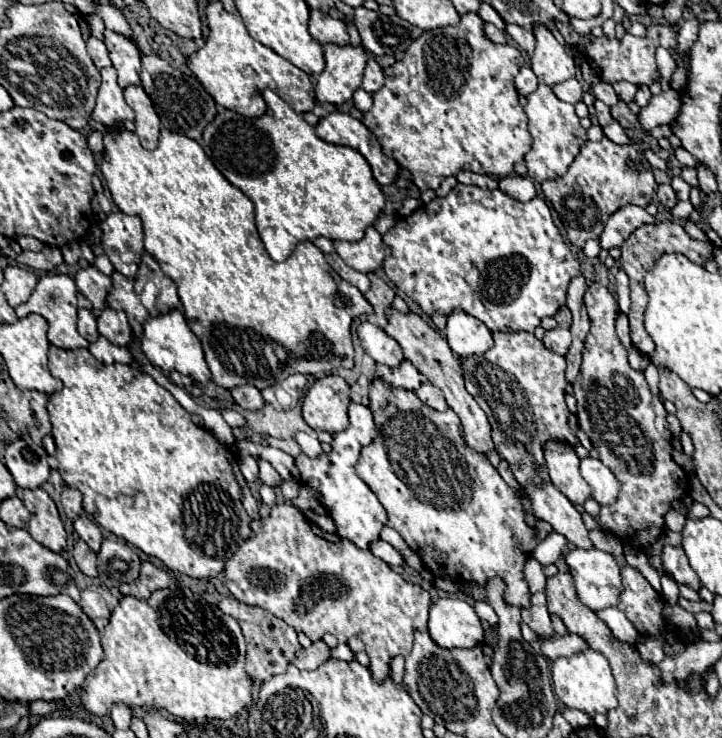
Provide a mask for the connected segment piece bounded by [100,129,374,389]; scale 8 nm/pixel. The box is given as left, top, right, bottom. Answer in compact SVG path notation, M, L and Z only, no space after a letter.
M162 129L160 133L160 143L154 151L146 151L138 137L130 131L118 131L116 137L112 135L106 135L104 137L104 145L106 145L106 151L104 151L104 161L102 161L102 175L106 179L106 185L112 193L112 199L114 203L118 205L118 209L122 213L136 213L140 219L142 219L142 225L144 225L144 247L146 251L160 263L162 271L166 277L170 277L176 285L178 285L178 295L180 295L180 301L184 305L184 315L190 323L190 329L198 335L198 339L202 341L202 349L204 349L204 355L206 355L206 361L210 365L210 371L212 371L212 381L224 389L232 389L236 385L242 385L242 383L250 383L258 389L262 387L270 387L276 383L276 379L286 379L286 375L292 375L292 373L302 373L302 375L328 375L332 369L336 367L346 367L346 369L352 369L352 359L354 359L354 347L352 347L352 337L350 337L350 325L352 325L352 319L354 317L360 317L360 315L372 315L374 309L372 305L366 301L366 297L348 281L344 281L326 261L324 261L324 255L318 247L314 247L310 241L302 241L298 243L298 247L294 249L294 253L278 263L278 261L272 261L270 255L266 253L264 249L264 243L256 231L256 223L254 223L254 205L252 201L238 189L234 187L216 167L214 163L206 157L204 149L188 139L186 135L174 135L166 129Z

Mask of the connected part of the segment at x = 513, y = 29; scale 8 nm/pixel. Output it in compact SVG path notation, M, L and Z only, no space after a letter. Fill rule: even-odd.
M506 25L506 33L520 45L520 49L526 55L532 55L534 53L534 35L530 35L528 31L524 31L518 25Z

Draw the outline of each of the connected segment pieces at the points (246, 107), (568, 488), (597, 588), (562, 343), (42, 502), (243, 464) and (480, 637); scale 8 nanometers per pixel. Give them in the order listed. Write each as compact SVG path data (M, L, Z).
M212 1L206 7L206 19L210 27L210 35L206 45L188 59L188 67L198 77L198 81L210 91L214 101L230 111L236 111L244 117L262 117L266 113L266 101L262 97L264 89L272 89L278 93L298 115L312 111L314 107L314 85L310 77L276 55L272 49L254 41L242 19L238 15L228 13L220 1Z
M546 441L544 459L552 485L572 503L584 503L590 497L590 487L578 471L578 455L572 445L566 441Z
M574 549L566 555L566 563L568 569L574 577L576 583L576 591L580 601L590 607L592 611L600 611L606 607L618 607L620 603L620 593L622 593L622 577L620 577L620 567L616 563L616 559L600 549Z
M556 327L552 331L546 331L544 335L544 343L546 347L550 347L552 351L560 353L560 355L566 355L570 343L572 343L572 335L570 335L570 329L564 329L564 327Z
M40 487L26 489L24 503L32 513L32 519L28 523L28 533L32 535L32 539L54 553L62 553L66 549L66 531L58 509L48 493Z
M240 457L240 471L248 481L256 481L258 479L258 459Z
M442 597L430 607L430 637L444 649L476 647L484 641L484 629L474 609L462 599Z

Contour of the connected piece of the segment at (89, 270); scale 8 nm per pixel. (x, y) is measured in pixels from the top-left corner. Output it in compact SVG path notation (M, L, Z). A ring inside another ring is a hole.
M94 265L80 269L76 273L76 287L82 295L86 295L86 299L92 303L92 309L96 313L106 309L106 297L108 291L112 289L112 279L100 273Z

